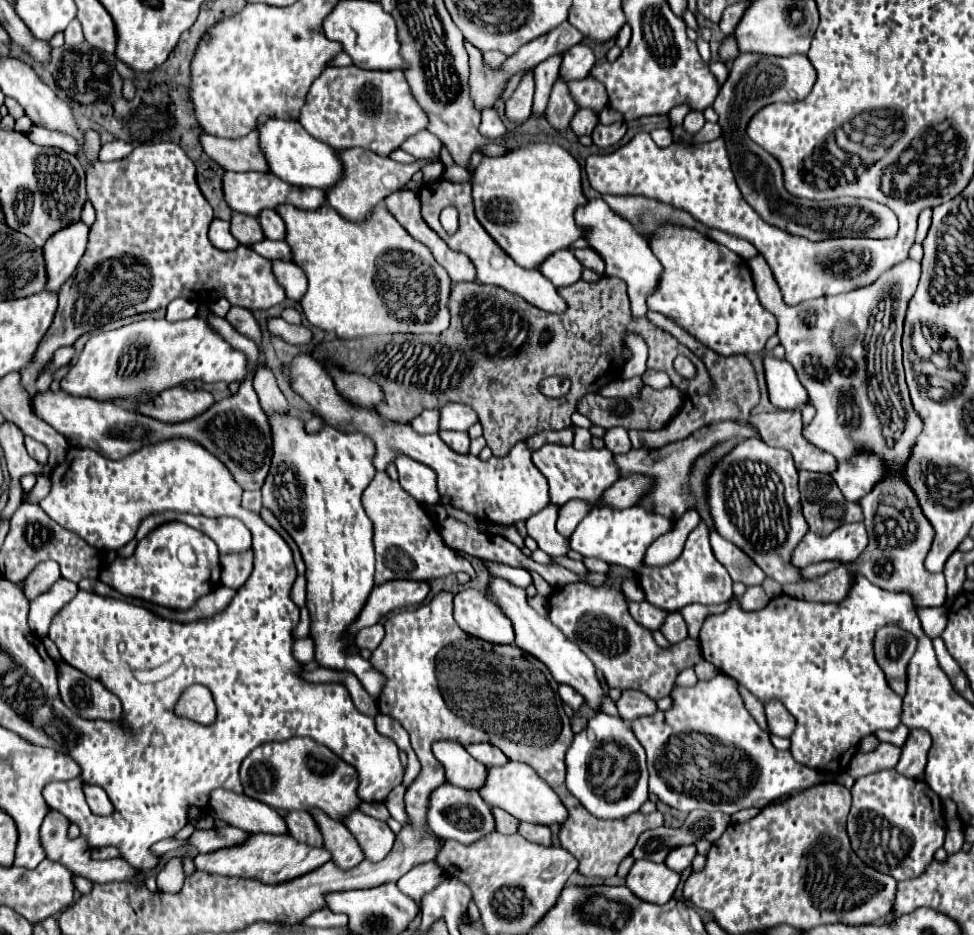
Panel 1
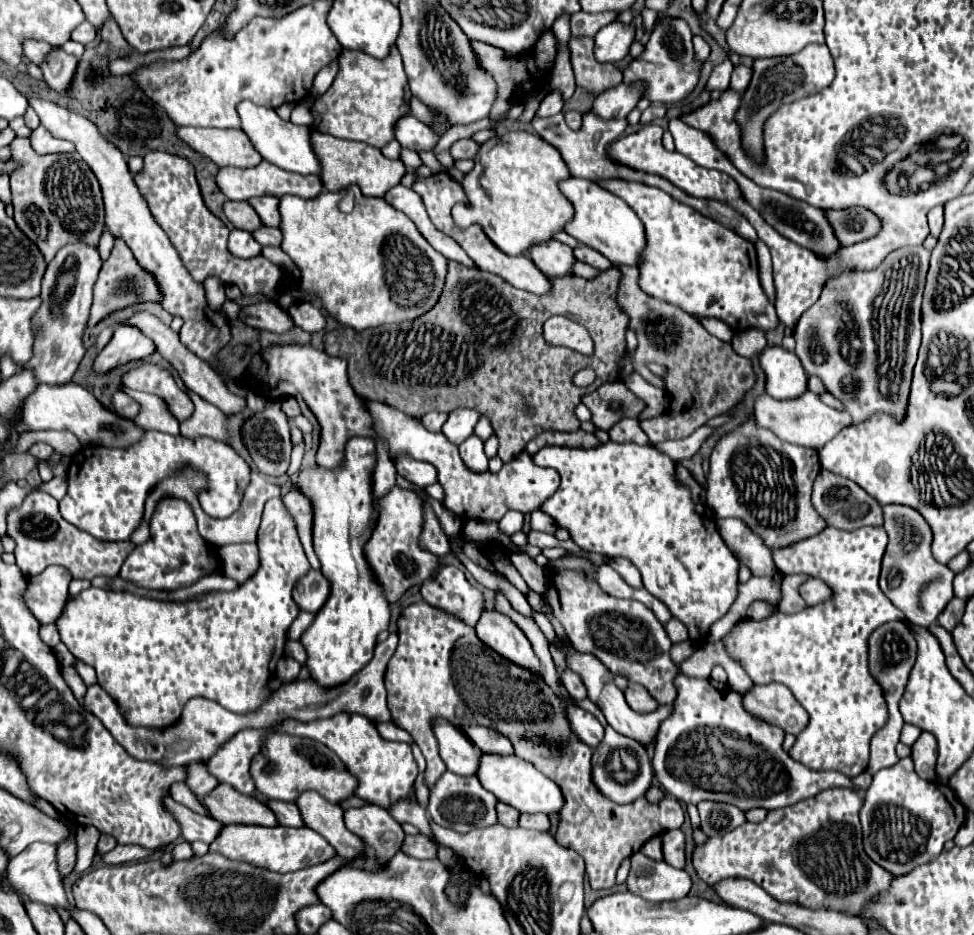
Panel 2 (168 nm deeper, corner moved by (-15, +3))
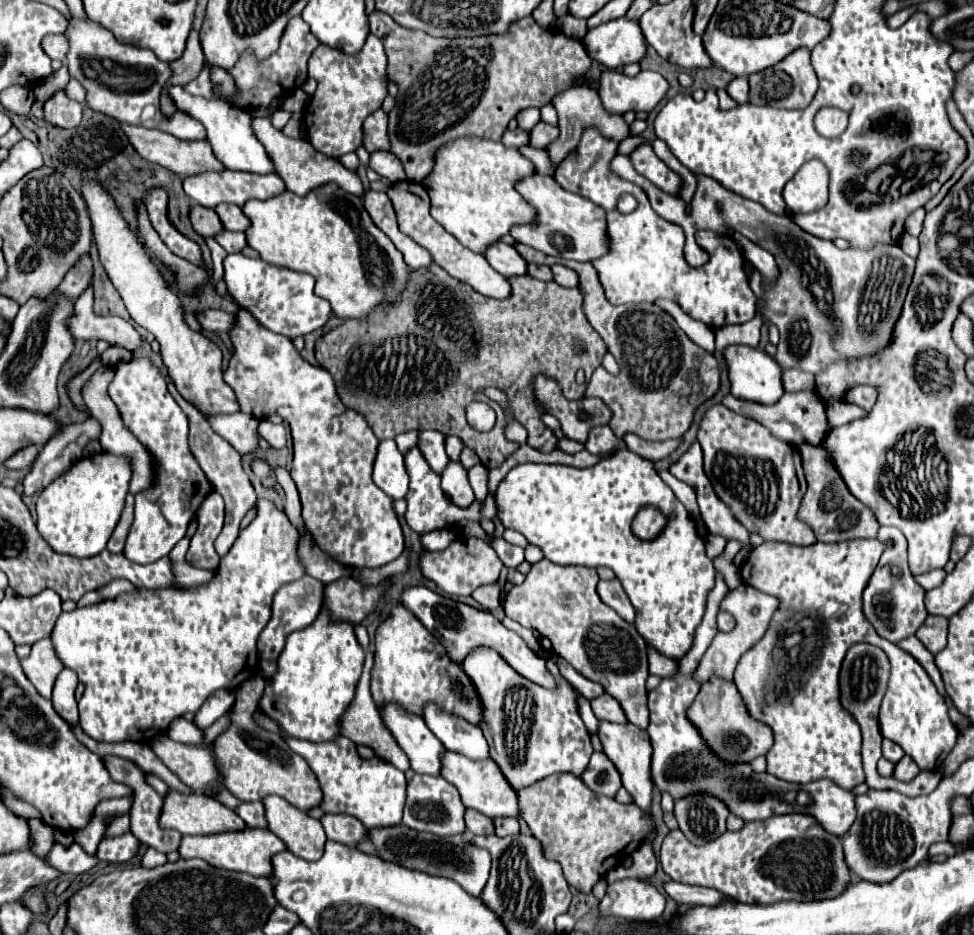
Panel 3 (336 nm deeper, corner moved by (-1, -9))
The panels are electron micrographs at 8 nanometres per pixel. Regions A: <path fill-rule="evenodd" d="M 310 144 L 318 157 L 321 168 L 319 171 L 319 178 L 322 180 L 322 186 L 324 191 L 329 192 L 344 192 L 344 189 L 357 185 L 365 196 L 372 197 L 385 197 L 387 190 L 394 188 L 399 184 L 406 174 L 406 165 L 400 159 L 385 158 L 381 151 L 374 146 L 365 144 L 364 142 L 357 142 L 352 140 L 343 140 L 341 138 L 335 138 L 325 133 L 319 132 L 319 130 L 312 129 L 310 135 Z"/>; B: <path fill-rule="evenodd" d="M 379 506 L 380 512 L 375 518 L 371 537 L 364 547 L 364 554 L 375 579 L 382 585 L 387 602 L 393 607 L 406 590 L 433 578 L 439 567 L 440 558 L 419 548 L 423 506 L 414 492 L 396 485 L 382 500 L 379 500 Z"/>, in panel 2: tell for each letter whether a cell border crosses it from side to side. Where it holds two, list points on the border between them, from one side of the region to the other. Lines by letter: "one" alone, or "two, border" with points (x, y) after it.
A: one
B: one

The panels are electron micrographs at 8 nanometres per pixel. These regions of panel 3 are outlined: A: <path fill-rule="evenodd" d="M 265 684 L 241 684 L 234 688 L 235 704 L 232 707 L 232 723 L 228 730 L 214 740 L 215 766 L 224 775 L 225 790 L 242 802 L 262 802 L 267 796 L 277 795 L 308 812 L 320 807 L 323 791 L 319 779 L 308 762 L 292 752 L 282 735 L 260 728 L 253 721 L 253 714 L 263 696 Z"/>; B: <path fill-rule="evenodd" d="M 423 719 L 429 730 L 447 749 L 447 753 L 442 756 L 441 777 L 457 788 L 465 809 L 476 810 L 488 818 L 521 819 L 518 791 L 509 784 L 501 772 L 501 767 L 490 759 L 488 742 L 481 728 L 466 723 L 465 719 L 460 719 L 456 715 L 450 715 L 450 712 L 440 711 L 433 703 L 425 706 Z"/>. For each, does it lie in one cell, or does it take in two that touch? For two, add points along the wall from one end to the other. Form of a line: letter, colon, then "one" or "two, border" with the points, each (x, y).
A: one
B: two, border (447, 751), (454, 751), (470, 759), (489, 759)

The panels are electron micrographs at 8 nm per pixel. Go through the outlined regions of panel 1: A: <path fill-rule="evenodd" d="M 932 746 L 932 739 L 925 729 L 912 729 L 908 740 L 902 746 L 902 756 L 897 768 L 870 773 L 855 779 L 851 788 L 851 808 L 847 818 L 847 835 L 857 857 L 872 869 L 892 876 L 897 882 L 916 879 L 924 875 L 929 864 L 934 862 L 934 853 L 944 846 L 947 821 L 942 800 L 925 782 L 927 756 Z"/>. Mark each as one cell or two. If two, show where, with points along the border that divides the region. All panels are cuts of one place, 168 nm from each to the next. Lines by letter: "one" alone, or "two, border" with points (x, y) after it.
A: two, border (897, 768), (896, 770), (905, 776), (923, 779)

